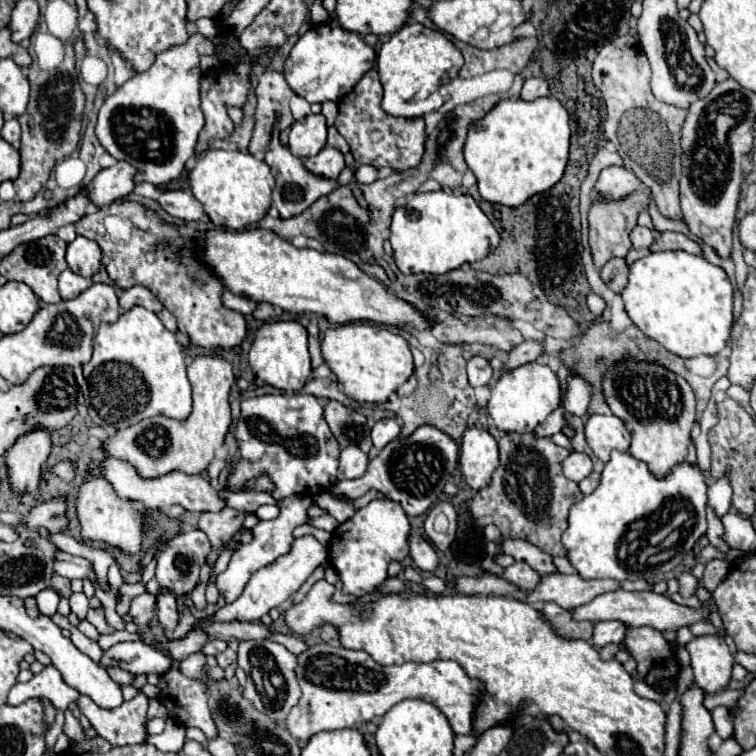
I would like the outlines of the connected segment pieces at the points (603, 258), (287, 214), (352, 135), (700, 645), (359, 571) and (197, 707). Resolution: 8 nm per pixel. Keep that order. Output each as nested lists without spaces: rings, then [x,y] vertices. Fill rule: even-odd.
[[[639,191],[633,193],[631,197],[627,197],[627,201],[615,201],[615,203],[601,203],[601,201],[593,201],[591,209],[589,209],[589,245],[593,251],[593,263],[597,269],[601,269],[609,259],[613,257],[621,257],[625,259],[627,251],[631,249],[631,241],[629,241],[629,233],[631,229],[637,225],[637,213],[643,211],[647,207],[649,201],[649,193]]]
[[[279,137],[271,139],[269,151],[265,153],[265,163],[271,167],[271,173],[277,181],[275,189],[273,189],[273,203],[279,209],[281,219],[291,219],[299,213],[303,213],[307,207],[311,207],[319,197],[329,195],[335,187],[337,181],[319,181],[319,177],[311,177],[311,173],[307,173],[307,169],[303,169],[303,163],[299,157],[295,157],[281,141]]]
[[[375,69],[367,71],[361,81],[355,85],[347,97],[339,101],[339,117],[335,121],[337,131],[345,137],[359,165],[371,165],[375,169],[391,167],[397,173],[403,173],[411,167],[417,167],[425,153],[425,121],[423,117],[403,119],[387,115],[379,105],[383,97],[383,87],[379,81],[379,73]]]
[[[717,635],[695,637],[687,651],[691,655],[691,667],[695,673],[695,685],[707,695],[727,689],[731,681],[733,655],[727,643]]]
[[[373,499],[369,505],[359,509],[355,517],[347,519],[333,531],[329,543],[329,561],[339,573],[343,581],[343,593],[363,597],[371,593],[377,585],[387,579],[387,567],[391,561],[403,561],[409,555],[409,533],[411,525],[403,507],[391,499]],[[375,509],[383,511],[383,535],[381,535],[381,521],[377,529],[377,513]]]
[[[169,669],[161,677],[161,703],[169,707],[169,717],[177,719],[181,725],[199,727],[207,739],[217,737],[215,721],[211,721],[207,705],[205,685],[201,681],[191,681],[177,669]]]

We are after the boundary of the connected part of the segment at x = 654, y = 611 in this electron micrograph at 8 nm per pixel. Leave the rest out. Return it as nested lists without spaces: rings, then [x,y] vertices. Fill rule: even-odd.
[[[617,589],[617,591],[609,591],[603,593],[599,597],[595,597],[593,601],[571,609],[571,617],[575,621],[621,621],[627,627],[653,627],[659,631],[667,631],[667,629],[679,629],[679,627],[687,627],[691,623],[697,621],[707,621],[709,617],[709,607],[705,605],[703,609],[691,609],[687,605],[677,605],[673,603],[669,597],[665,595],[657,595],[657,593],[649,593],[649,591],[625,591],[625,589]]]

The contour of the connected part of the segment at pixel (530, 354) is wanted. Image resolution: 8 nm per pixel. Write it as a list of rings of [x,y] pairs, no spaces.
[[[523,341],[519,345],[515,345],[511,351],[509,351],[509,359],[503,363],[501,367],[501,375],[507,373],[507,371],[513,371],[525,363],[531,363],[535,361],[543,351],[543,345],[539,341]]]

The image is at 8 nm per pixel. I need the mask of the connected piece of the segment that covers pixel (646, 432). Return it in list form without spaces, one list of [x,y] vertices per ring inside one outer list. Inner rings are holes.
[[[637,361],[617,363],[607,371],[603,381],[603,391],[605,391],[605,401],[611,413],[617,415],[625,423],[625,427],[631,431],[629,455],[647,463],[649,471],[655,477],[659,479],[667,477],[677,463],[687,461],[687,447],[691,443],[691,429],[695,423],[695,395],[693,395],[693,389],[687,385],[687,381],[683,381],[683,377],[655,363],[637,363]]]

